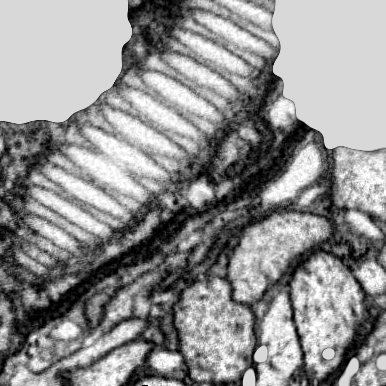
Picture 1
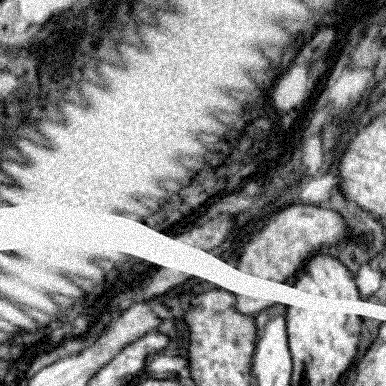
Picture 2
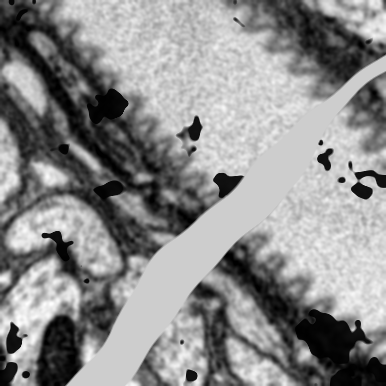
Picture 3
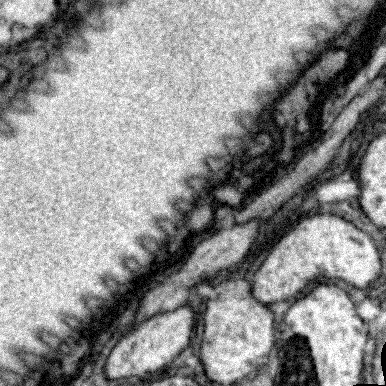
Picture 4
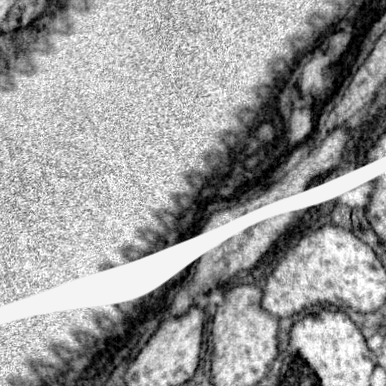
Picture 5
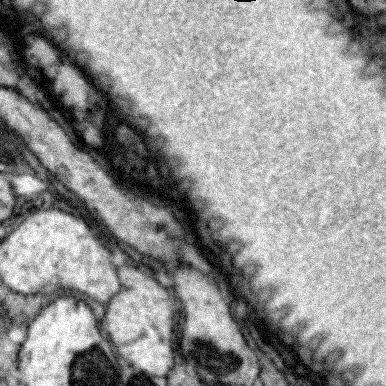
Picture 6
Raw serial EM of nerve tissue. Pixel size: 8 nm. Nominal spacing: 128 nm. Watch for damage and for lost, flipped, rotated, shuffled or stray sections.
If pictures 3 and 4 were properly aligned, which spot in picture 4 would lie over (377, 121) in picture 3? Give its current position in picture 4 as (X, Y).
(18, 118)

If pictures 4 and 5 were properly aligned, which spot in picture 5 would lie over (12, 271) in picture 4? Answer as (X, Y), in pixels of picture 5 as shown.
(7, 256)

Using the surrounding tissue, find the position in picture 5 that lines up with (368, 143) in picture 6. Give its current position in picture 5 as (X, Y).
(12, 128)

